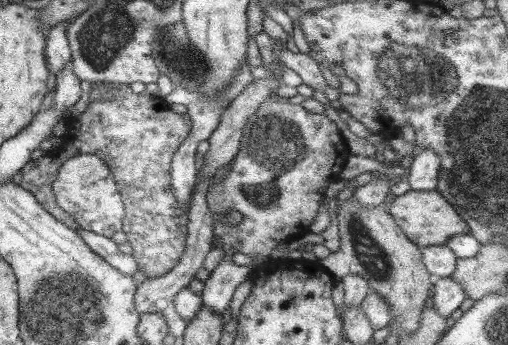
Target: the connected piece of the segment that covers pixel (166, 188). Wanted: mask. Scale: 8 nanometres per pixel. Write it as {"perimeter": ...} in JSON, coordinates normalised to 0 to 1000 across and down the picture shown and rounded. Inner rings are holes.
{"perimeter":[[[183,238],[179,243],[177,301],[171,322],[156,330],[154,339],[130,333],[130,388],[122,394],[122,412],[114,429],[93,441],[93,452],[71,470],[61,464],[41,493],[41,528],[37,536],[57,551],[73,577],[73,586],[102,620],[116,643],[134,661],[152,670],[157,655],[142,626],[136,626],[114,591],[104,557],[102,530],[110,522],[116,487],[136,461],[154,446],[179,446],[201,461],[224,513],[230,545],[242,574],[246,620],[240,646],[240,672],[246,696],[260,716],[260,742],[272,765],[272,783],[283,791],[289,806],[313,803],[337,788],[352,759],[362,722],[366,719],[366,687],[370,649],[366,641],[368,614],[352,597],[344,574],[344,557],[337,533],[337,475],[341,452],[356,417],[372,397],[378,351],[368,328],[339,325],[325,293],[287,264],[280,272],[258,267],[254,246],[226,243],[222,238]],[[228,264],[222,287],[199,287],[207,267]]]}

